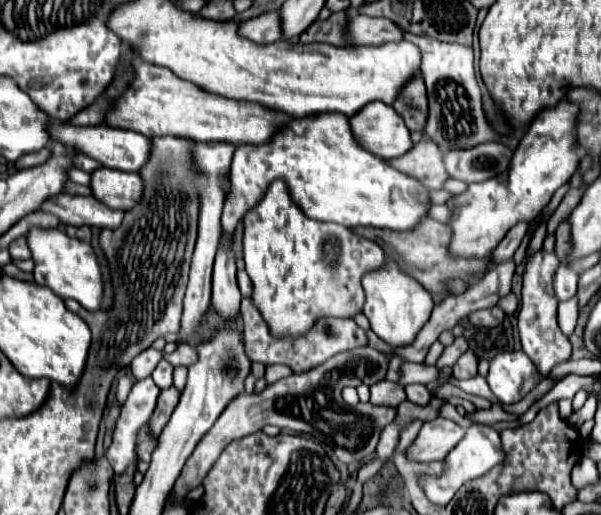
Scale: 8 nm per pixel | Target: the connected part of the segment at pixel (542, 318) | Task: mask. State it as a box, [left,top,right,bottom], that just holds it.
[518,251,572,377]

